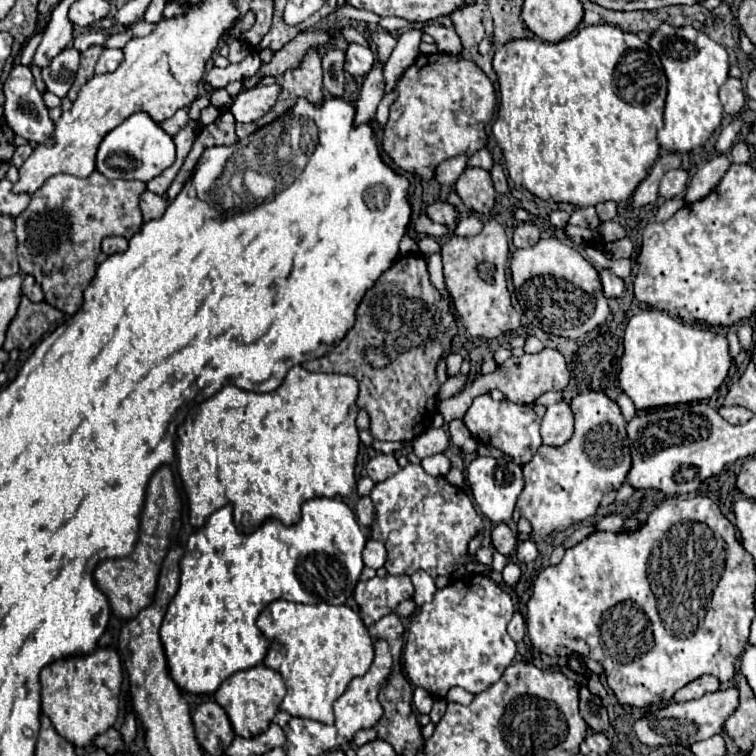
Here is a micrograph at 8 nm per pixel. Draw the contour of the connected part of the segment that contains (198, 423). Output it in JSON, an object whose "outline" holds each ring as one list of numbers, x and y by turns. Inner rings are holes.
{"outline":[[294,365,284,383,272,391,272,393,248,393,242,391,234,385,226,385,222,391,218,391,214,397,206,399,204,403,196,405,190,409,184,425,178,429,178,441,176,441,176,453,178,453,178,473,182,479,182,487,186,491,186,499,188,499,188,509,190,509,190,525,194,529,202,527,208,517,224,507,224,505,232,505,234,507,234,523,238,525,238,529,242,533,254,533,266,519,278,519,284,525,294,525,300,521,300,507,304,501,314,499,314,497,346,497,354,491,356,487,356,477,354,477,354,467,356,467,356,455,358,455,358,427,356,427,356,397,358,397,358,381,350,375,338,375,338,373,312,373,306,371,300,365]]}

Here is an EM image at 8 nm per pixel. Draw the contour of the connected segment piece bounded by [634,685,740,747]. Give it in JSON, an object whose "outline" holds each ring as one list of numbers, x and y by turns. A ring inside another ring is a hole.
{"outline":[[738,685,726,689,726,691,714,691,714,693,706,693,702,699,696,701,686,701,686,703,670,703,666,707,662,707,656,713,650,713,642,719,638,719,634,723,634,731,638,735,638,739,644,745,650,747,660,747,660,745,692,745,696,741,708,739,716,733,722,733,724,721,736,711,738,707]]}

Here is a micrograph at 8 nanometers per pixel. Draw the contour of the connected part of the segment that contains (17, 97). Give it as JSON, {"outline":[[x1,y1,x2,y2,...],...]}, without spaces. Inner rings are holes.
{"outline":[[16,65,12,69,8,81,4,83,4,95,6,95,4,117,8,119,12,131,32,143,52,145,54,123,48,117,48,109,42,101,42,95,34,85,30,67],[18,81,28,81,26,93,20,93,20,89,16,89]]}

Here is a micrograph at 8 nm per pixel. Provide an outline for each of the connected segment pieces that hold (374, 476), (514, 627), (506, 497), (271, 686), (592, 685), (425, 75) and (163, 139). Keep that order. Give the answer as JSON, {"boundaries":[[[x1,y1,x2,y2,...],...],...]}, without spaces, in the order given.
{"boundaries":[[[378,453,374,459,368,461,366,465,366,471,368,471,368,477,378,483,378,481,384,481,388,477,392,477,394,473,398,473,398,463,396,463,396,457,394,455,384,455,384,453]],[[514,613,512,621,508,623,508,633,510,633,510,637,516,643,520,643,524,639,524,635,526,635,526,623,524,623,524,619,522,619,520,613]],[[476,457,468,469,466,469,466,481,472,489,474,501,480,507,480,511,494,523,506,523,512,519,512,511,516,507,516,499,524,487,522,479,522,467,516,463,508,463,504,459,494,457]],[[256,665,252,669,244,669,244,671,230,675,220,685,214,699,226,711,234,733,244,739,250,739,250,737,256,737,258,733,264,733,268,729,284,695,286,695,286,687,284,687,280,673,274,669,268,669,266,665]],[[592,673,591,677,588,679,587,687,592,694,597,695,600,698,607,696,607,691,601,684,599,676,594,673]],[[434,53,434,55,418,55,416,61,404,69,402,77,396,81,396,101,390,105,390,119,384,127,382,149,390,155,390,159,406,173,414,173,422,181,430,181,434,177,434,169,450,157,456,155,474,155,482,147,486,147,486,123,494,115,496,107,496,91,486,73,462,53]],[[138,111,102,139,96,153,96,171,108,179,140,179,146,183,170,167,174,159,176,147,172,137,148,113]]]}

